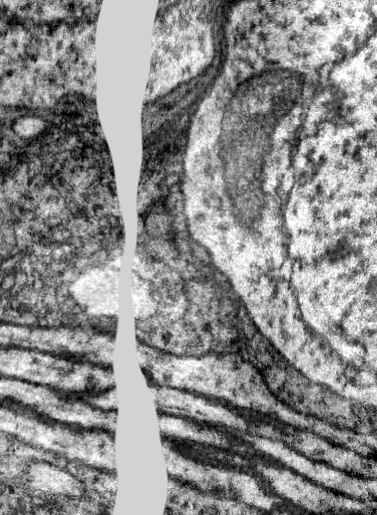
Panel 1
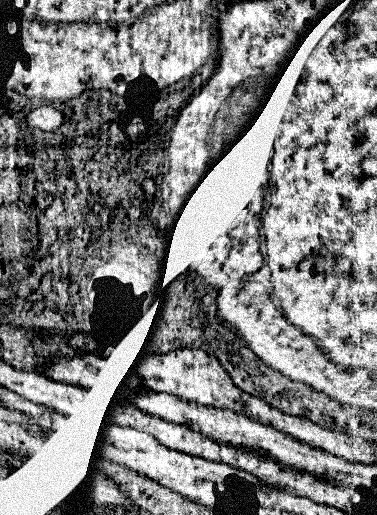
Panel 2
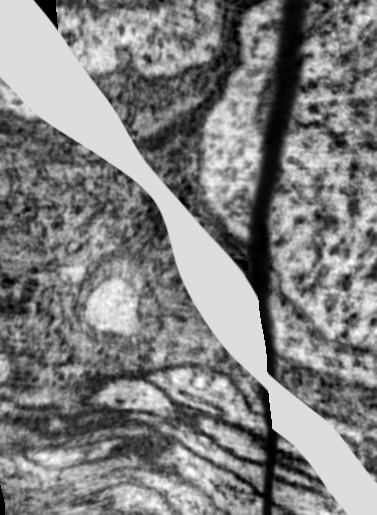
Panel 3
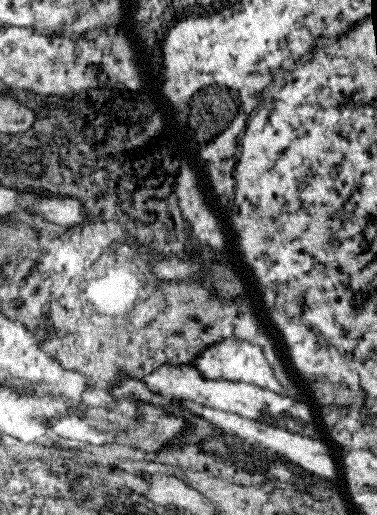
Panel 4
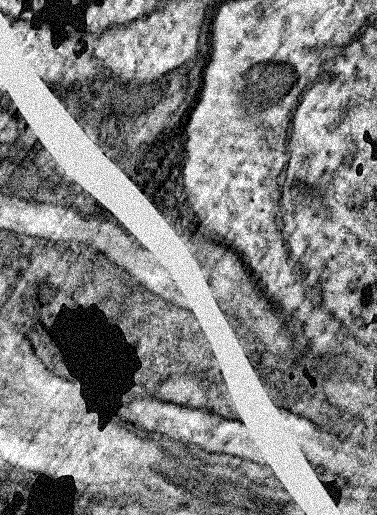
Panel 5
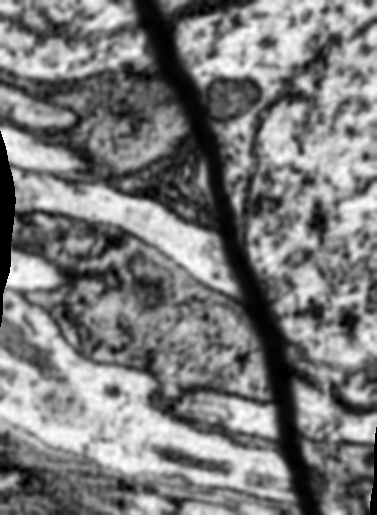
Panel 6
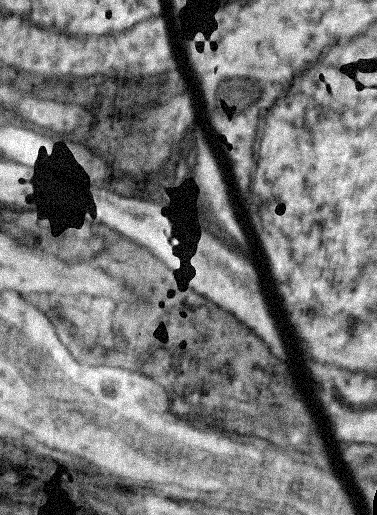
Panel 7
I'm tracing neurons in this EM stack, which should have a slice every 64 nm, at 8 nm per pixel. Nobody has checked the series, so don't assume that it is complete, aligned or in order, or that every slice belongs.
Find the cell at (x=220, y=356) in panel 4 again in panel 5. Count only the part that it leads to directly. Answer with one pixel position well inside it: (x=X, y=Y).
(x=191, y=389)

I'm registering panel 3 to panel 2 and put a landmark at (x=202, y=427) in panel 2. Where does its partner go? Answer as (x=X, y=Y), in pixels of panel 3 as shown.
(x=215, y=437)

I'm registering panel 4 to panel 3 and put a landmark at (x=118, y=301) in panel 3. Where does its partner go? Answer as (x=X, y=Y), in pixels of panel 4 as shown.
(x=122, y=289)

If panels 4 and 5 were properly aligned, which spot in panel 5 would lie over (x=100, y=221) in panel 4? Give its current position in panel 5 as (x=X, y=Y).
(x=82, y=230)

